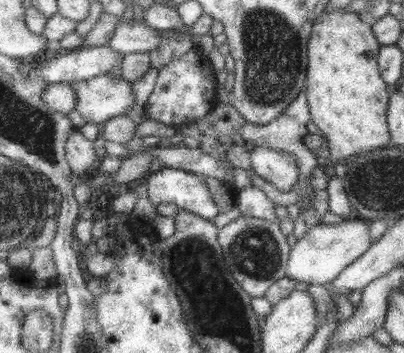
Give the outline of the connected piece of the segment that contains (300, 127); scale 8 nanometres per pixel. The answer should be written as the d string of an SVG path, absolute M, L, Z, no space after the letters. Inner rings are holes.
M307 91L301 92L297 99L282 113L282 116L275 121L267 125L255 126L253 123L248 122L242 131L242 136L247 143L255 143L256 146L267 146L268 148L275 148L286 151L287 153L296 155L301 164L301 175L300 180L297 183L297 187L304 191L304 197L300 203L297 203L300 211L307 209L307 203L309 199L313 197L313 187L307 182L309 181L309 175L315 167L321 167L317 164L317 153L311 149L305 142L304 139L309 135L307 131L307 123L312 119L312 113L310 110L310 102L308 101Z

